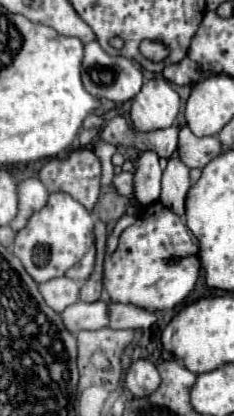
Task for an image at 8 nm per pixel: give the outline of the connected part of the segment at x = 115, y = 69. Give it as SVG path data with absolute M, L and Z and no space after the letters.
M88 42L84 46L82 82L86 84L86 90L98 98L128 102L140 92L144 76L134 60L108 56L98 42Z

